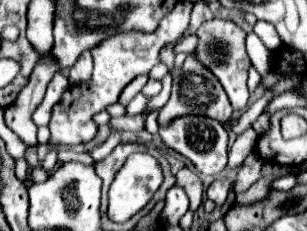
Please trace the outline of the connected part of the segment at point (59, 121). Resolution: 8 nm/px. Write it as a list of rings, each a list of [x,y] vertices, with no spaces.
[[[141,30],[117,32],[107,40],[103,40],[101,44],[93,46],[91,54],[95,58],[95,70],[89,80],[89,90],[79,96],[77,92],[79,88],[73,86],[65,92],[65,96],[53,108],[53,118],[49,122],[51,146],[61,146],[61,144],[77,146],[77,144],[91,142],[97,136],[97,124],[93,116],[103,112],[107,106],[115,104],[127,82],[131,82],[139,74],[149,74],[149,70],[159,62],[159,54],[151,50],[151,40],[147,38],[147,32],[141,32]]]

